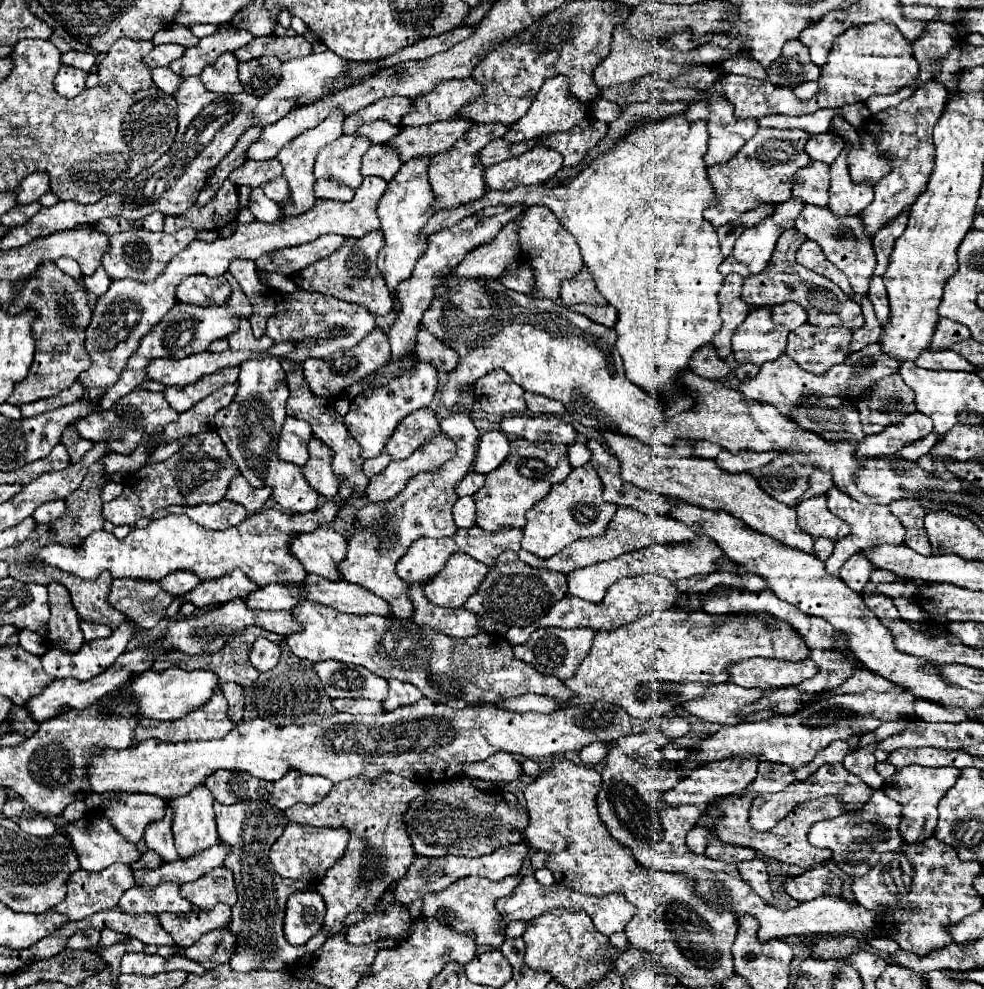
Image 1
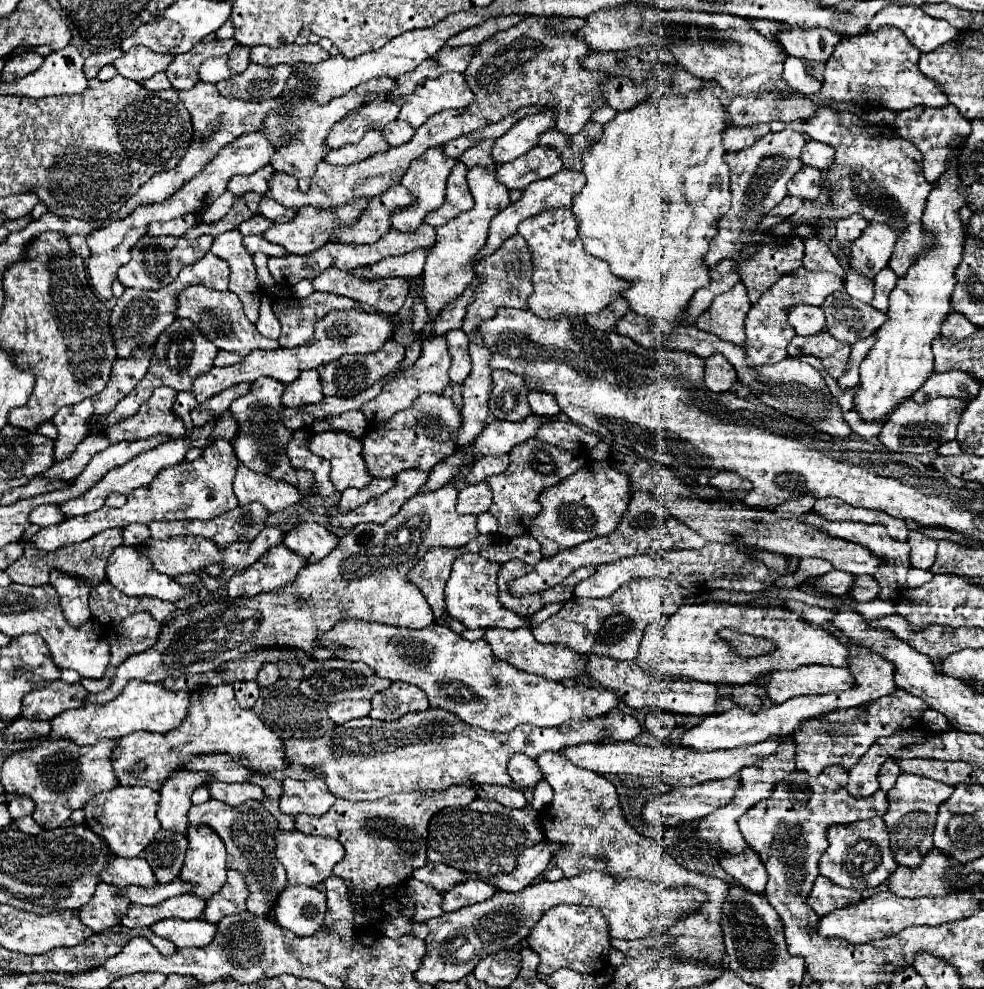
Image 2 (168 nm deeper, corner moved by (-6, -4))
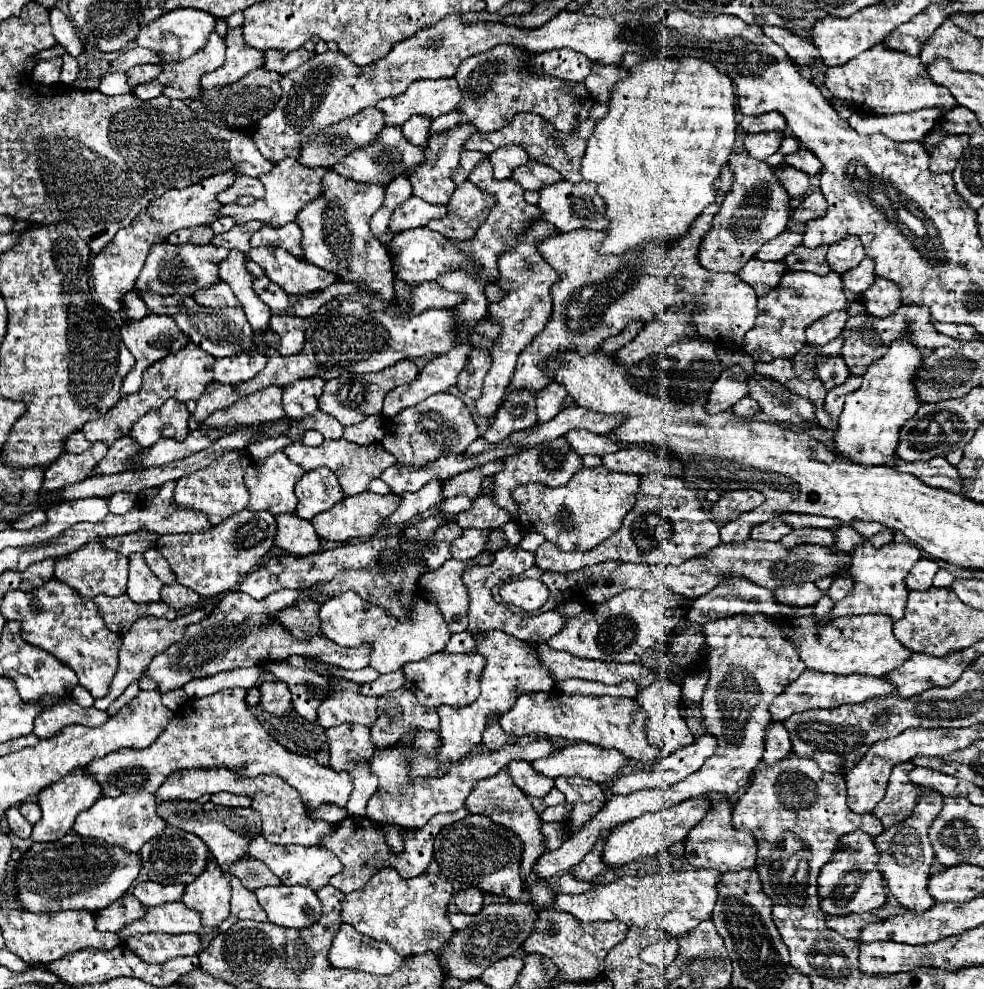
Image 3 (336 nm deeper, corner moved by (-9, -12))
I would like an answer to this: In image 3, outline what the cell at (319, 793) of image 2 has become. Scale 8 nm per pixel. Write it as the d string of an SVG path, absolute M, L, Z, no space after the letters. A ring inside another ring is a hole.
M320 806L316 810L308 810L308 816L314 820L326 820L326 822L338 824L348 816L348 812L346 808L338 808L338 806Z

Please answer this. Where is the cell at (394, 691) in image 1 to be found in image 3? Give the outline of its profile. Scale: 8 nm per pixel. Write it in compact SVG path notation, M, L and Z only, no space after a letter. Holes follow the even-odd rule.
M398 688L378 698L378 720L370 728L376 748L384 750L386 746L394 746L402 734L414 728L438 732L440 718L436 710L422 706L406 688Z

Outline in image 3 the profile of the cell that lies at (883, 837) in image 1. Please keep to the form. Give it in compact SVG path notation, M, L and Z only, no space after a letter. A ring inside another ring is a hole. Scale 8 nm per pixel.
M864 832L846 834L840 838L838 848L832 860L820 870L818 876L818 898L820 910L826 916L846 916L846 914L864 914L874 908L880 908L886 900L884 896L884 876L878 872L878 850L872 836Z

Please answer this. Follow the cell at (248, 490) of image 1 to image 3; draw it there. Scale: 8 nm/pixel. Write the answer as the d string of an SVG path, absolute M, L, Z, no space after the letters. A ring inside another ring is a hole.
M274 452L264 460L252 460L246 470L246 476L244 476L246 488L250 490L248 508L250 510L268 510L274 516L280 512L294 512L296 502L298 502L296 494L294 494L294 486L302 478L302 474L304 474L304 470L298 464L290 462L284 452Z

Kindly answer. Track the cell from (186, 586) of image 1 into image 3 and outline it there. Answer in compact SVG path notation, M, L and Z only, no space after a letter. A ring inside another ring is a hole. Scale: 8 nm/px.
M130 554L130 578L128 578L128 596L134 602L160 602L162 582L150 572L142 554Z

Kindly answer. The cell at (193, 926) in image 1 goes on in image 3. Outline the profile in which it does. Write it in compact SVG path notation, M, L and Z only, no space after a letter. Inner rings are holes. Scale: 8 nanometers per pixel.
M134 934L124 940L126 946L148 964L162 964L178 956L196 956L200 952L198 934Z

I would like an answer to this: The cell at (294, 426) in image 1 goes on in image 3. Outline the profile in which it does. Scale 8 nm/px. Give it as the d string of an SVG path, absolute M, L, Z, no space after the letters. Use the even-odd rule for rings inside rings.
M316 468L312 472L306 472L296 484L296 496L296 514L304 520L312 520L316 514L330 510L344 498L336 474L328 468Z

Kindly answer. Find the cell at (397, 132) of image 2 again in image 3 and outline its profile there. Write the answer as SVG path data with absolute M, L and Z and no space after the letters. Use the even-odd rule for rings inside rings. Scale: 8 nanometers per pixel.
M422 116L410 118L402 126L406 140L416 144L416 146L424 146L428 142L428 138L430 138L430 122L432 122L432 118L422 118Z

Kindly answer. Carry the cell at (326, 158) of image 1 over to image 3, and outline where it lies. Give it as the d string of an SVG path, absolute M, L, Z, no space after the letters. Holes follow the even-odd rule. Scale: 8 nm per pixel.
M384 126L378 134L378 138L370 144L370 146L364 146L364 148L358 148L358 150L352 150L346 158L342 158L334 170L346 178L352 178L356 182L370 182L370 184L380 184L380 186L386 186L388 182L392 182L394 178L402 176L402 170L412 170L416 166L420 166L422 158L426 158L426 150L424 146L414 146L410 142L406 142L404 134L402 134L402 128L400 126Z

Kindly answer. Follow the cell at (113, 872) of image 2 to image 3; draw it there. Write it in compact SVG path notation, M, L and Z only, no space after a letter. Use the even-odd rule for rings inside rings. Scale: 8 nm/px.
M142 882L138 884L132 894L146 906L160 906L166 902L176 902L182 898L186 886L178 886L178 884L156 884L156 882Z

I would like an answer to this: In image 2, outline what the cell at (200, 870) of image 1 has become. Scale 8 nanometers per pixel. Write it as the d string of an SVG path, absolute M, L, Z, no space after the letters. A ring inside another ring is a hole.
M175 878L167 884L157 884L153 888L139 888L139 886L127 886L127 888L121 888L119 892L129 896L131 902L135 904L143 904L143 906L155 906L167 898L173 898L177 894L183 894L183 892L191 892L193 886L191 882L183 882L181 878Z

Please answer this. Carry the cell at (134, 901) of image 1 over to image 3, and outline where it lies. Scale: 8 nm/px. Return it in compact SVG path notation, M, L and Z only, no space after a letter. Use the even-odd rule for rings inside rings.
M168 902L162 906L144 906L144 918L134 920L124 926L118 936L124 940L132 934L140 932L170 932L170 934L186 934L200 930L200 914L186 908L184 902Z

